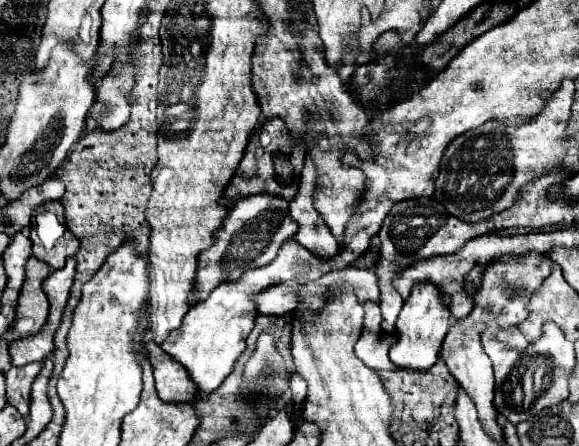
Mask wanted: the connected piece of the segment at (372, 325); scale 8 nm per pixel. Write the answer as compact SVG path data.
M372 301L363 304L364 322L363 330L359 341L355 343L355 355L369 365L375 371L387 369L387 371L397 371L391 365L391 359L387 357L387 349L396 342L398 334L396 328L391 333L383 332L381 322L382 315L379 313L379 305Z

